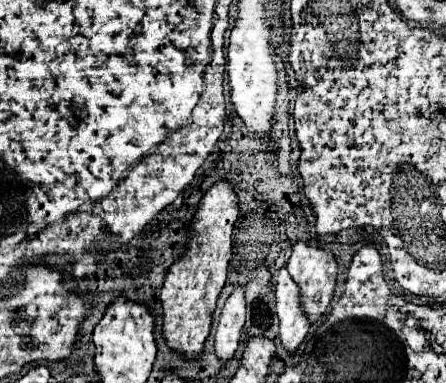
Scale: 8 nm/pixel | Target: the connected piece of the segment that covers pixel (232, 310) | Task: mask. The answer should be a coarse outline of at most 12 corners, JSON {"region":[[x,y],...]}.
{"region":[[244,286],[228,296],[216,328],[216,354],[234,356],[246,322]]}

